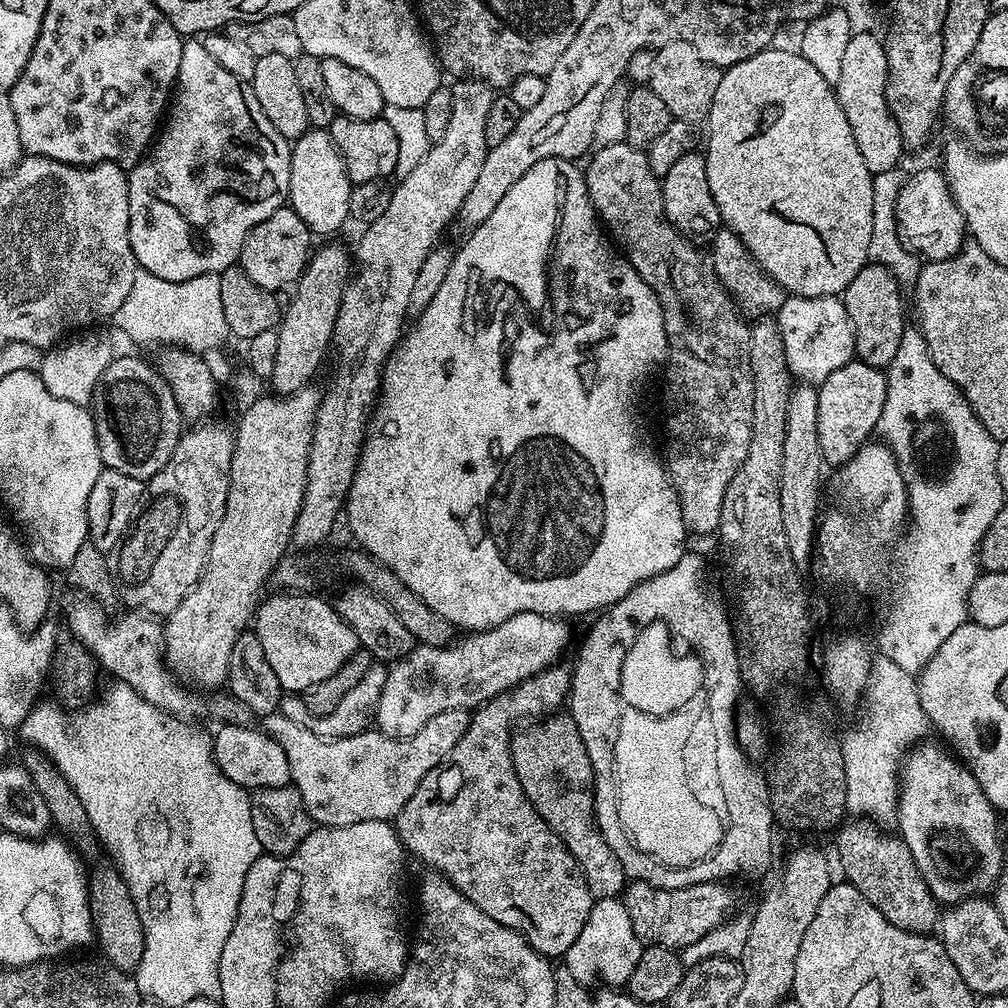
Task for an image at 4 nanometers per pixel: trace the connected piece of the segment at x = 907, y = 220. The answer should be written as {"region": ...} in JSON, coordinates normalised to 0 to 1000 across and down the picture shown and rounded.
{"region":[[[932,166],[913,167],[906,175],[902,174],[898,178],[889,197],[889,227],[895,244],[921,260],[942,256],[946,252],[950,252],[950,248],[958,241],[956,214],[950,208],[944,190],[940,187],[940,181]]]}

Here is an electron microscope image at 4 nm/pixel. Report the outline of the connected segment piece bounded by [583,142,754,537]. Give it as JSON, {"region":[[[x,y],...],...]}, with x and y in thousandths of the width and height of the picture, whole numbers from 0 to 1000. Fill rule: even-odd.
{"region":[[[622,141],[592,146],[587,160],[578,168],[579,180],[587,207],[606,237],[617,247],[629,269],[649,288],[657,304],[663,355],[663,382],[659,397],[663,400],[663,418],[659,421],[657,455],[662,461],[663,474],[675,491],[677,518],[688,533],[713,529],[716,514],[716,494],[720,482],[732,470],[744,446],[744,431],[748,415],[748,375],[744,367],[744,324],[737,321],[736,311],[729,298],[716,284],[708,268],[708,260],[697,245],[691,244],[664,220],[657,200],[656,176],[645,169],[643,152]]]}

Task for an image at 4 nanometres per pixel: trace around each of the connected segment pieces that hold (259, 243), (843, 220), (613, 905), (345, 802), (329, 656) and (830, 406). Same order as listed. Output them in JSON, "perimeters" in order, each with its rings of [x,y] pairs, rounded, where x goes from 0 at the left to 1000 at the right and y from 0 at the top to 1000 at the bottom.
{"perimeters":[[[[283,204],[272,208],[268,216],[256,220],[252,228],[244,236],[236,255],[237,265],[251,280],[256,280],[266,290],[277,291],[278,286],[293,283],[306,263],[306,256],[311,249],[312,231],[296,216],[296,212],[289,206]]],[[[763,46],[752,54],[740,58],[736,62],[726,63],[714,72],[712,89],[708,89],[708,101],[704,101],[704,109],[700,126],[702,126],[702,148],[697,148],[696,154],[700,161],[700,181],[704,181],[704,192],[708,192],[708,200],[714,209],[717,225],[736,236],[740,248],[752,260],[762,275],[772,284],[776,284],[782,294],[799,294],[812,296],[813,294],[833,294],[843,280],[847,280],[847,272],[855,268],[862,261],[863,228],[867,228],[867,185],[866,172],[859,169],[859,161],[855,161],[855,153],[851,149],[851,141],[847,141],[847,129],[843,129],[843,121],[829,96],[826,84],[812,73],[809,65],[804,65],[800,58],[793,51],[782,48]]],[[[618,892],[593,893],[587,898],[581,919],[577,919],[577,927],[569,931],[569,938],[560,945],[558,956],[580,978],[587,978],[590,972],[596,972],[594,975],[599,978],[619,978],[625,966],[629,966],[629,958],[633,958],[636,943],[635,932],[629,927],[629,919],[625,919],[625,907],[621,907]]],[[[459,702],[438,704],[415,728],[392,734],[376,724],[356,726],[338,734],[324,734],[288,716],[277,704],[260,714],[261,725],[284,744],[289,777],[296,784],[307,810],[323,821],[351,819],[368,813],[392,814],[394,808],[415,784],[415,776],[436,762],[446,744],[462,728],[466,710]]],[[[258,599],[252,612],[252,626],[256,629],[256,637],[260,637],[264,657],[268,657],[279,684],[286,688],[300,688],[308,681],[327,673],[327,669],[331,669],[347,654],[345,631],[352,631],[351,625],[347,625],[345,618],[334,609],[329,599],[317,603],[317,607],[310,607],[304,599],[274,599],[270,603]]],[[[848,355],[812,382],[812,442],[822,461],[838,460],[862,439],[864,433],[861,432],[869,429],[871,415],[875,415],[881,383],[881,374],[874,366]]]]}

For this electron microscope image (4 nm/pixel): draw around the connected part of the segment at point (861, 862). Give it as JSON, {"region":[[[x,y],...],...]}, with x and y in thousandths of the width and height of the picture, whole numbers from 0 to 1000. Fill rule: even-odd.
{"region":[[[860,812],[843,813],[834,816],[828,826],[829,849],[837,864],[836,872],[846,877],[879,915],[900,925],[924,926],[935,905],[903,847],[903,839],[892,828],[876,825],[872,816]]]}

